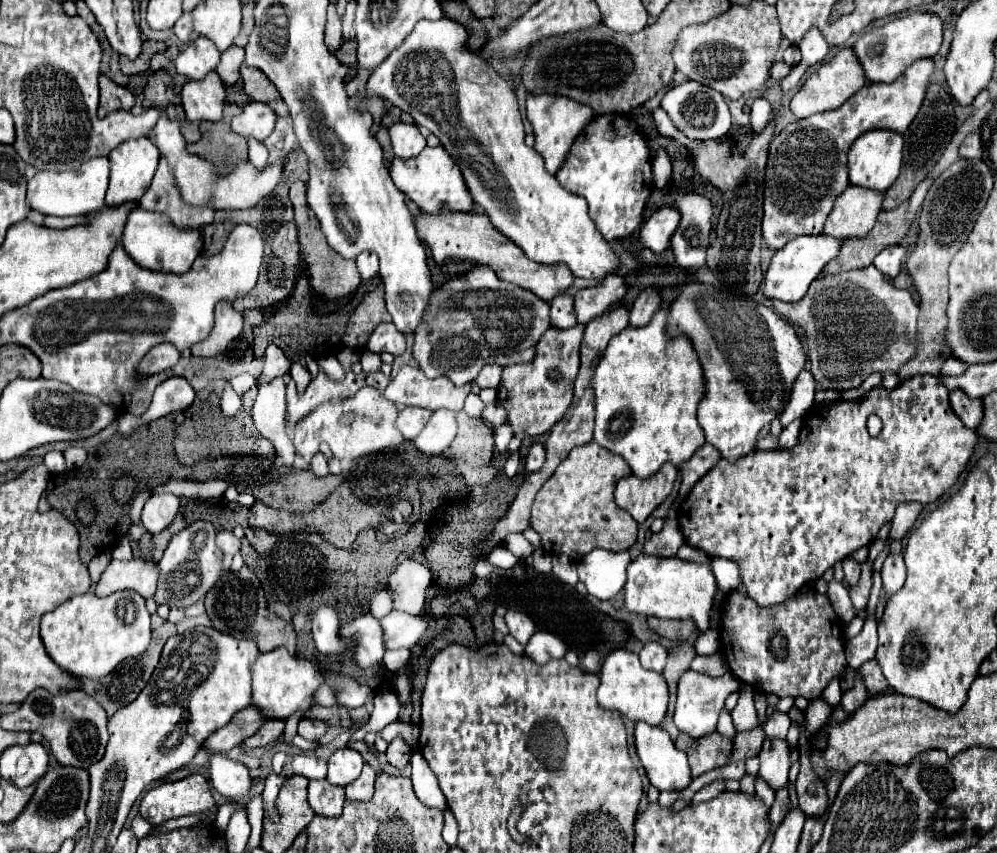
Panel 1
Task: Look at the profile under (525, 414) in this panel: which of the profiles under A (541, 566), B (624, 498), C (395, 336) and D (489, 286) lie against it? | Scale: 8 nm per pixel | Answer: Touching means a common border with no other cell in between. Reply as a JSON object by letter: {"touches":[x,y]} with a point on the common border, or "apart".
{"A":"apart","B":"apart","C":"apart","D":{"touches":[535,353]}}

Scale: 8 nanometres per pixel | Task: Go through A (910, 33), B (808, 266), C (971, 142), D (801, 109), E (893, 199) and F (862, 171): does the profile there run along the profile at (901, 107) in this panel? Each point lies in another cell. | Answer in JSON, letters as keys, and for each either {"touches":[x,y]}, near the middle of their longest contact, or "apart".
{"A":{"touches":[901,73]},"B":{"touches":[796,237]},"C":"apart","D":{"touches":[836,108]},"E":{"touches":[919,109]},"F":{"touches":[858,137]}}

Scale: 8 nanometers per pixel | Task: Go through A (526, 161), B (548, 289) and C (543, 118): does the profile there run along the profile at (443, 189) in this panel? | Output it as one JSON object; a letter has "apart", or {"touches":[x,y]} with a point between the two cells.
{"A":{"touches":[460,171]},"B":{"touches":[447,208]},"C":"apart"}

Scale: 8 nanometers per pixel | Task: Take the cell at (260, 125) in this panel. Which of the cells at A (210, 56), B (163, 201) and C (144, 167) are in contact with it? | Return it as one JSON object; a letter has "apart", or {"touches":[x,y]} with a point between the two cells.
{"A":"apart","B":"apart","C":"apart"}

